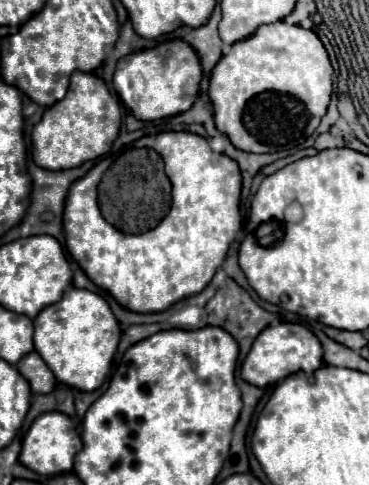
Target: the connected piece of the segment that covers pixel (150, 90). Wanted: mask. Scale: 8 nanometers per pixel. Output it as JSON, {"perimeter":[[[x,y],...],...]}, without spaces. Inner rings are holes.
{"perimeter":[[[184,39],[162,41],[152,49],[130,53],[118,61],[114,73],[114,89],[123,105],[136,119],[154,121],[188,111],[198,95],[202,67],[196,51]]]}

